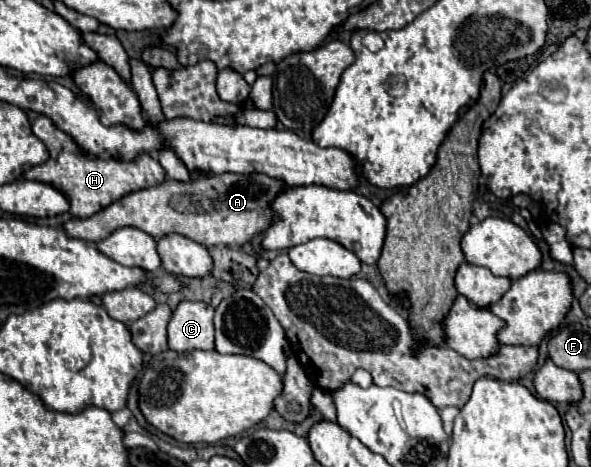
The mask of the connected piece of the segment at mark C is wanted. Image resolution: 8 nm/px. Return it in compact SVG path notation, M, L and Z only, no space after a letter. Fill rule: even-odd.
M182 300L168 322L168 346L176 352L214 348L214 308L204 302Z

